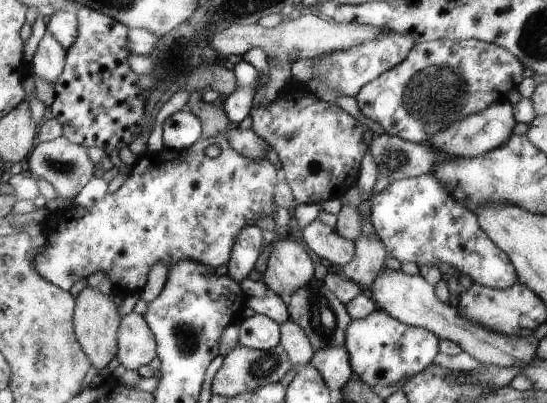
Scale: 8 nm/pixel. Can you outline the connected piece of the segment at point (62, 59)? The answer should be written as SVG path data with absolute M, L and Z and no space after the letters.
M44 18L46 31L40 40L33 60L29 63L29 73L42 76L55 84L55 80L62 76L63 69L66 66L66 49L47 29L49 19Z

